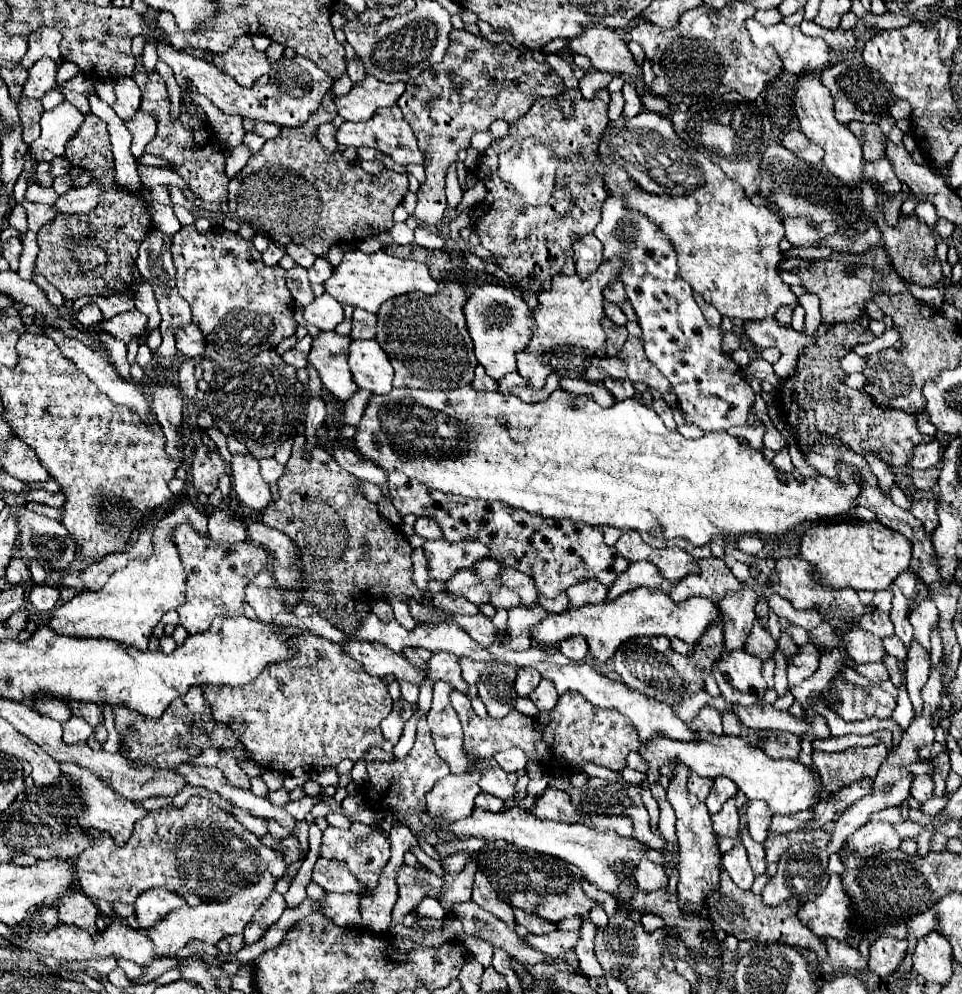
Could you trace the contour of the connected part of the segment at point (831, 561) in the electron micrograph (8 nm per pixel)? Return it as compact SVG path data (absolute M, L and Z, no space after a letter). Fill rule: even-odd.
M842 521L812 526L801 539L801 557L817 567L815 577L835 589L887 589L897 575L909 569L911 541L879 521Z

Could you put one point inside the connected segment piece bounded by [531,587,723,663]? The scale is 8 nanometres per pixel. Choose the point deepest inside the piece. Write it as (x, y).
(641, 612)

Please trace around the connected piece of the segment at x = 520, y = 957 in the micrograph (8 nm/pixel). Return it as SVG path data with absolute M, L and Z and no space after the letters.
M473 901L463 903L463 905L457 905L455 909L457 909L457 917L459 917L461 925L463 925L465 935L469 935L469 937L477 937L477 939L483 939L483 941L491 943L493 947L503 949L507 955L511 955L513 959L517 959L519 963L525 963L525 965L537 965L537 963L553 965L553 961L567 961L567 965L571 967L571 971L569 971L569 973L585 977L585 973L583 973L583 971L581 971L581 967L579 967L579 959L577 959L577 953L575 953L575 951L565 951L565 953L563 953L563 955L559 955L559 957L547 957L547 955L543 955L543 953L535 951L533 947L527 947L527 943L525 943L525 941L521 941L521 937L519 937L515 931L511 931L511 929L509 929L509 927L507 927L501 919L495 919L495 915L491 915L491 913L483 911L483 909L481 909L479 905L475 905Z

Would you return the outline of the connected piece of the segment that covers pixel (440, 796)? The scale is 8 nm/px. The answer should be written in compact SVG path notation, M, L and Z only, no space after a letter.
M471 771L471 773L461 773L461 775L447 775L439 783L435 783L435 787L427 793L427 811L429 811L429 815L437 823L441 823L441 821L455 823L455 821L465 819L467 815L471 815L473 799L481 793L477 781L479 781L479 773Z

